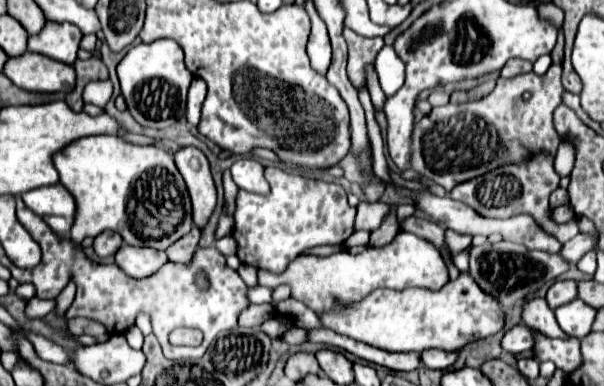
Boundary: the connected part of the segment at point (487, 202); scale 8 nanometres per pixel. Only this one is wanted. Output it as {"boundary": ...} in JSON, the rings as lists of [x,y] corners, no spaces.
{"boundary":[[[538,154],[536,158],[524,162],[522,166],[502,166],[482,178],[468,180],[466,184],[458,184],[450,192],[450,196],[454,200],[468,204],[472,210],[476,210],[484,218],[512,218],[516,214],[530,214],[546,234],[556,236],[560,244],[564,244],[570,238],[574,238],[580,232],[580,228],[576,222],[556,224],[550,220],[548,198],[558,188],[558,182],[560,182],[560,176],[554,172],[552,158],[548,158],[546,154]]]}

